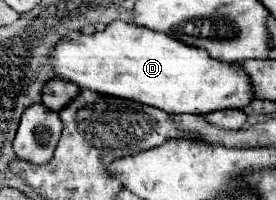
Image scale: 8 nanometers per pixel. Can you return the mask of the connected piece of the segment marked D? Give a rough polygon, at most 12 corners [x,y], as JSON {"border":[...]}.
{"border":[[133,23],[69,33],[49,61],[81,89],[167,113],[245,109],[251,81]]}

